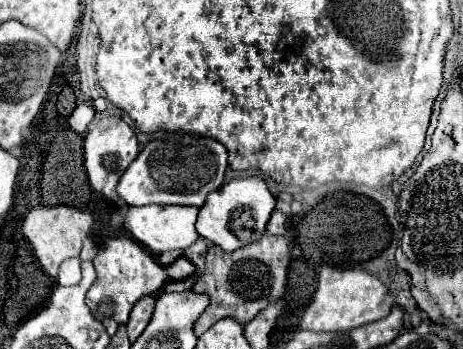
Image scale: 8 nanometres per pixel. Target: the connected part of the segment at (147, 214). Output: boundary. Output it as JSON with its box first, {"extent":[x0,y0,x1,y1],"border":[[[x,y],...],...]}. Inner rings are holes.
{"extent":[124,205,200,253],"border":[[[146,205],[146,207],[128,207],[124,227],[152,253],[164,253],[172,249],[186,249],[190,247],[200,235],[196,233],[196,207],[162,207],[162,205]]]}

